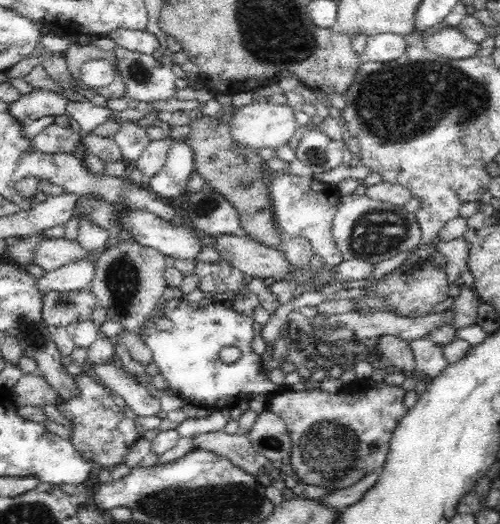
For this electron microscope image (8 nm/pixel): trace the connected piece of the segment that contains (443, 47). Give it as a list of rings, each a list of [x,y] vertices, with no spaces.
[[[444,28],[431,31],[422,40],[423,46],[436,56],[452,60],[477,57],[479,45],[466,38],[457,28]]]

